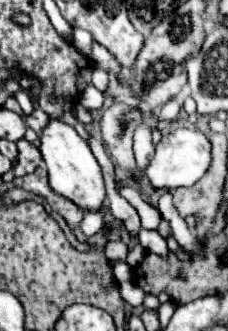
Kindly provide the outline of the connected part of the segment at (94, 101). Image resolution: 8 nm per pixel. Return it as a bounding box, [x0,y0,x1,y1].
[80,86,104,110]

